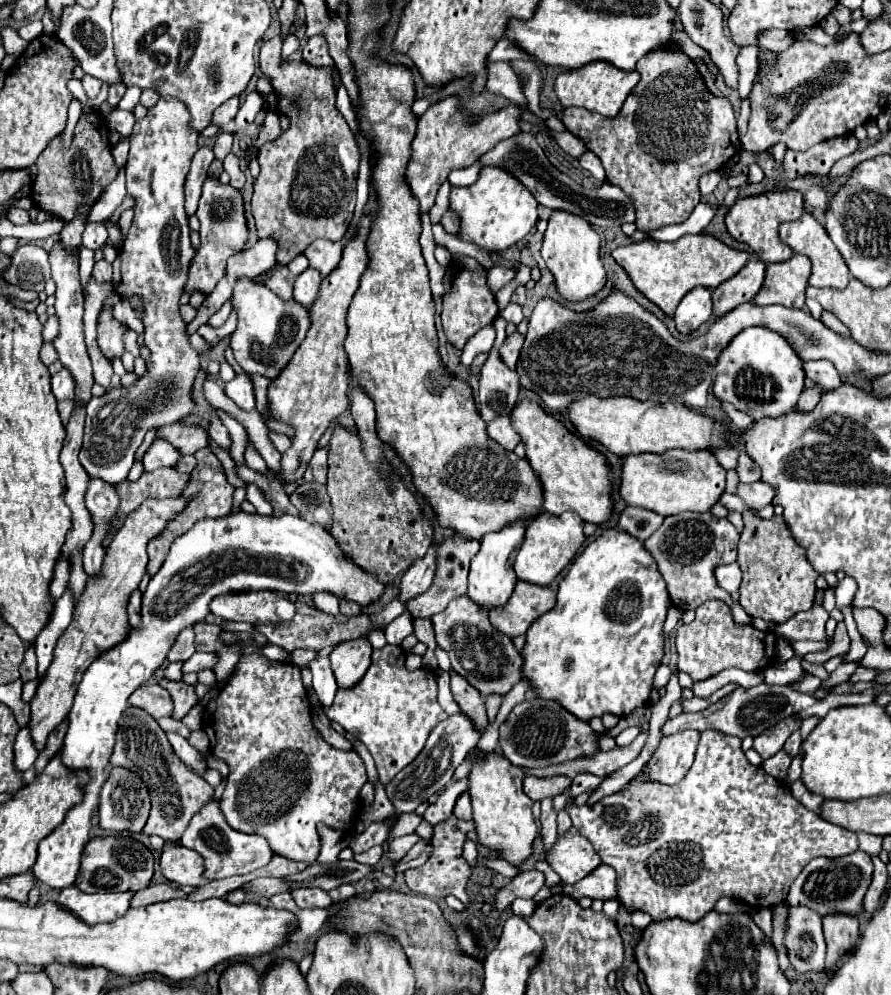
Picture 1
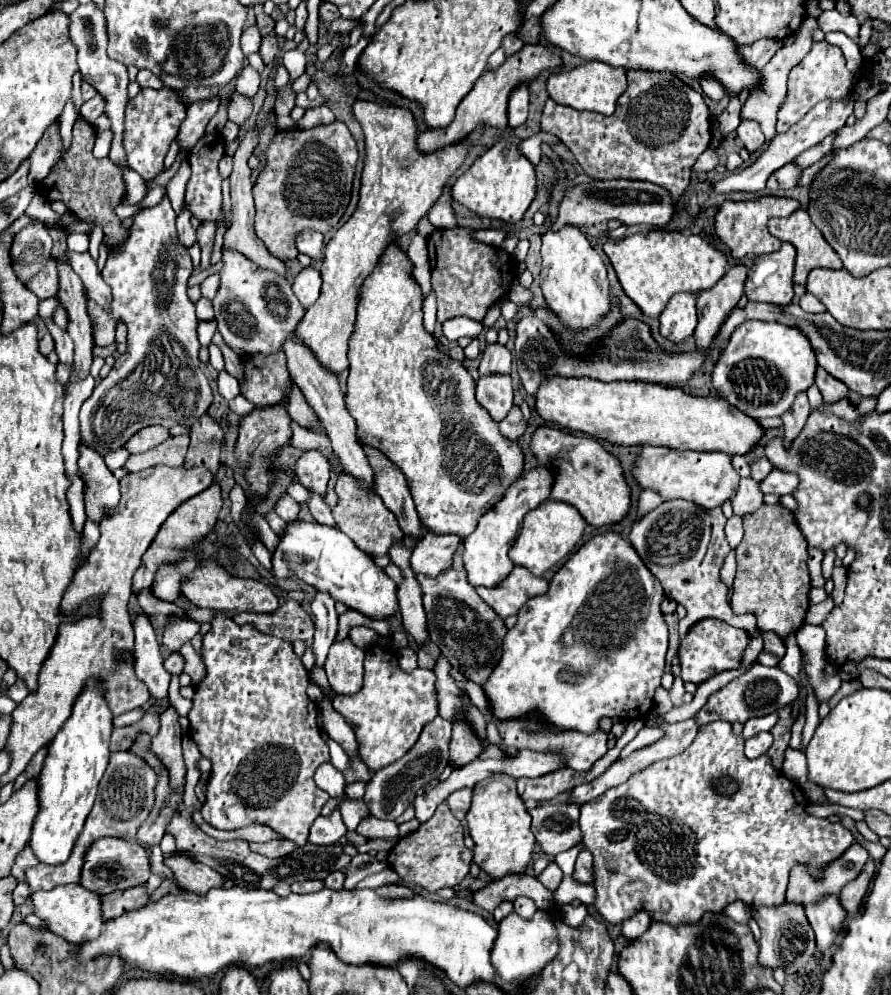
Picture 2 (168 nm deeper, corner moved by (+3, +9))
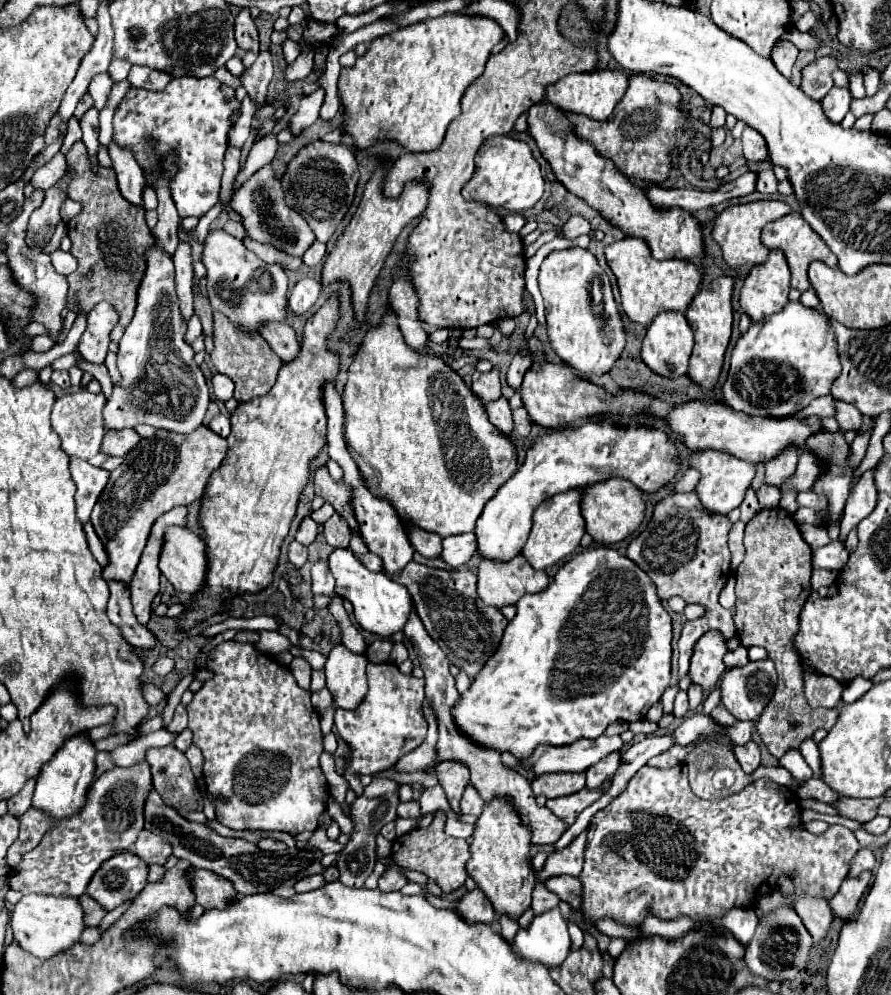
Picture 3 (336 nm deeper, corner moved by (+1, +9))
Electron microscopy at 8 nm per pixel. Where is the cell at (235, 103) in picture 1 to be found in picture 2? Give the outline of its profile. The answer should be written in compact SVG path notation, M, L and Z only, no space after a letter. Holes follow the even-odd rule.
M218 96L210 102L200 102L200 104L192 104L186 110L186 118L180 124L180 132L176 136L176 142L180 146L180 152L190 152L190 148L200 140L200 136L206 130L208 120L216 114L218 110Z

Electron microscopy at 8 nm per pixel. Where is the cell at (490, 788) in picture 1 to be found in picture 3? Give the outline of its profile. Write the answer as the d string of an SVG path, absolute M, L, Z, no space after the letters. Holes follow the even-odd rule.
M496 796L484 804L484 810L472 834L472 856L466 864L466 870L476 880L478 888L490 898L496 914L510 914L518 920L530 906L530 894L536 886L536 876L530 860L530 838L530 828L522 824L518 810L508 800L508 796Z

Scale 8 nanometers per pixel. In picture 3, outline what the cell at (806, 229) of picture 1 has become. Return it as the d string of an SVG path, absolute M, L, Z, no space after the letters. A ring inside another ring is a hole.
M790 212L788 216L766 224L764 230L762 230L762 242L766 246L770 246L772 250L776 250L776 248L784 250L788 266L790 266L790 272L792 272L792 288L796 288L800 292L808 290L808 286L810 286L810 282L808 282L808 266L810 266L810 262L822 260L832 268L838 266L838 258L830 252L826 242L808 226L808 222L802 218L800 212Z

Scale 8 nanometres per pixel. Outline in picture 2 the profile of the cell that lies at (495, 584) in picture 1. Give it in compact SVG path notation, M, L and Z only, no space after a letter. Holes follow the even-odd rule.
M536 466L534 470L522 472L516 482L510 484L504 498L492 506L478 522L478 528L464 538L464 568L468 572L468 582L472 586L494 586L502 582L514 568L514 562L508 556L514 538L522 526L524 516L540 506L548 496L554 482L554 468L550 466Z

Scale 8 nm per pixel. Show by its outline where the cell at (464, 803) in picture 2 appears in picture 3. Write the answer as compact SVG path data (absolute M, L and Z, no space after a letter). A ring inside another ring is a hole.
M468 784L466 790L464 790L464 796L462 796L462 800L460 800L460 810L462 810L462 814L480 816L482 806L484 806L482 796L478 794L478 790L476 790L472 784Z

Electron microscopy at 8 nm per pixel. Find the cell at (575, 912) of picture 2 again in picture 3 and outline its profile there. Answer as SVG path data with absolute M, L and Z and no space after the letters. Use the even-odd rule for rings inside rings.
M568 923L568 931L571 938L571 948L578 949L582 946L584 942L584 933L583 931L576 926L575 923Z

